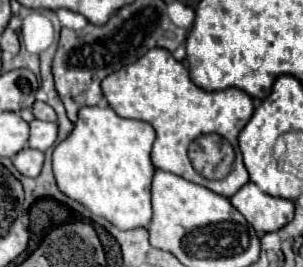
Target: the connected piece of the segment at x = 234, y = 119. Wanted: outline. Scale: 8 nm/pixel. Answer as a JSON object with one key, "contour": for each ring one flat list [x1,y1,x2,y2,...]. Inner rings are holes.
{"contour":[[154,48,142,58,138,58,134,64,124,66,122,70,106,76,102,80,102,92,108,100,110,108,122,116,122,118,136,118,144,120,154,126,156,130,156,142,152,146,152,164,154,168,172,172,176,176,182,176,194,184,200,184,204,188,210,188,212,192,230,198,234,192,238,192,248,182,248,172,242,164,242,154,236,150,236,162,234,170,224,180,206,180,200,178,200,174,192,168,188,160,188,146,194,138,202,134,220,134,224,138,238,138,240,130,246,126,254,112,252,98,238,90,238,88,226,88,218,92,206,92,198,88,182,62,174,60,168,50]]}

